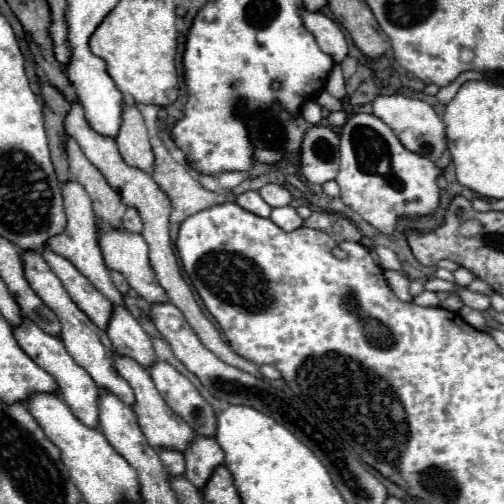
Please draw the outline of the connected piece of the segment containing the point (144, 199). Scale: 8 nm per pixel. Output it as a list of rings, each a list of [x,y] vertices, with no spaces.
[[[73,104],[73,106],[71,106],[71,112],[67,114],[67,120],[65,120],[65,130],[67,130],[67,134],[69,134],[71,138],[77,140],[77,144],[79,144],[81,150],[83,150],[83,154],[101,170],[101,174],[107,178],[107,182],[121,194],[123,202],[125,202],[127,206],[135,206],[135,208],[139,210],[139,214],[141,214],[141,218],[143,218],[143,224],[145,224],[141,234],[143,234],[145,242],[149,244],[149,260],[151,260],[151,266],[153,266],[153,270],[155,270],[155,274],[157,274],[157,280],[159,280],[159,284],[165,288],[165,292],[167,292],[167,296],[169,296],[169,302],[171,302],[173,306],[177,306],[177,308],[183,312],[185,320],[191,324],[191,328],[195,330],[195,334],[199,336],[199,340],[201,340],[217,358],[221,358],[223,362],[227,362],[227,364],[231,364],[231,366],[235,366],[235,368],[239,368],[239,370],[245,370],[245,372],[249,372],[249,374],[253,374],[253,376],[261,376],[257,364],[253,364],[251,360],[241,358],[241,356],[239,356],[237,352],[233,352],[231,346],[221,338],[221,334],[219,334],[219,330],[213,326],[213,322],[201,312],[201,308],[199,308],[199,304],[197,304],[197,300],[195,300],[195,296],[193,296],[189,284],[183,280],[181,270],[179,270],[179,264],[177,264],[177,258],[175,258],[173,248],[171,248],[171,238],[169,238],[171,200],[167,200],[167,194],[153,182],[153,178],[151,178],[149,174],[145,174],[145,172],[141,172],[141,170],[137,170],[137,168],[131,168],[131,166],[127,166],[127,164],[123,162],[123,158],[119,156],[119,150],[117,150],[117,146],[115,146],[115,140],[105,138],[105,136],[99,136],[97,132],[91,130],[91,126],[89,126],[87,120],[85,120],[85,114],[83,114],[81,104]]]

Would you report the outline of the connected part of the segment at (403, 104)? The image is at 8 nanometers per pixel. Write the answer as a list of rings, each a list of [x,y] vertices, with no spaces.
[[[377,96],[373,100],[373,114],[377,118],[381,118],[401,140],[401,144],[419,154],[419,156],[427,156],[429,160],[433,160],[437,164],[437,168],[441,172],[445,172],[445,168],[451,164],[451,156],[447,152],[447,138],[445,138],[445,124],[441,120],[441,116],[423,100],[415,100],[415,98],[407,98],[407,96]]]

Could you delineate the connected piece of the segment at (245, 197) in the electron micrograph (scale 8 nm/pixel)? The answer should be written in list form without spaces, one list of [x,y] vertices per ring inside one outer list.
[[[243,192],[235,198],[235,204],[239,204],[243,210],[261,216],[261,218],[269,218],[271,214],[271,206],[257,194],[257,192]]]

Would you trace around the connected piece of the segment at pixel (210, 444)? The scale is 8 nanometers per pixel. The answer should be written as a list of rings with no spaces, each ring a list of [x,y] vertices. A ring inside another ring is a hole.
[[[195,436],[195,440],[185,450],[185,478],[203,492],[207,480],[211,478],[211,472],[215,472],[217,466],[223,464],[223,450],[215,442],[215,438],[207,436]]]

